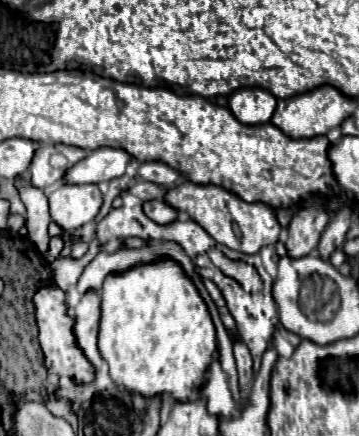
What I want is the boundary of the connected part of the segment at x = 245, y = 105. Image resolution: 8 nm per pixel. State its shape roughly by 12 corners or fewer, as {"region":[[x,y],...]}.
{"region":[[237,89],[231,113],[245,125],[267,123],[277,99],[267,89]]}

